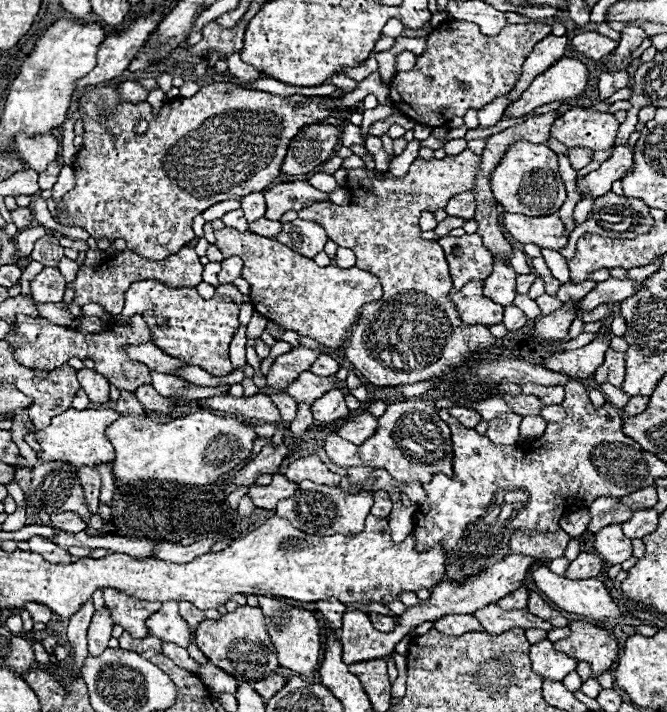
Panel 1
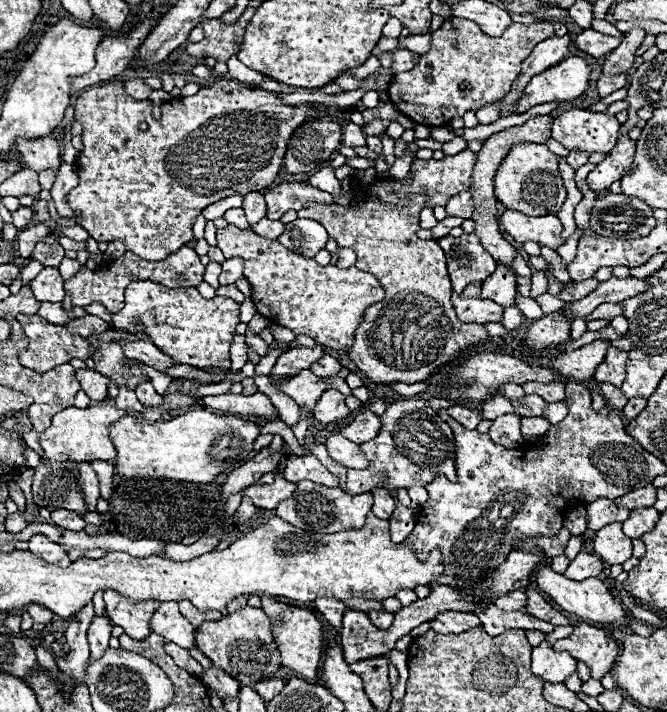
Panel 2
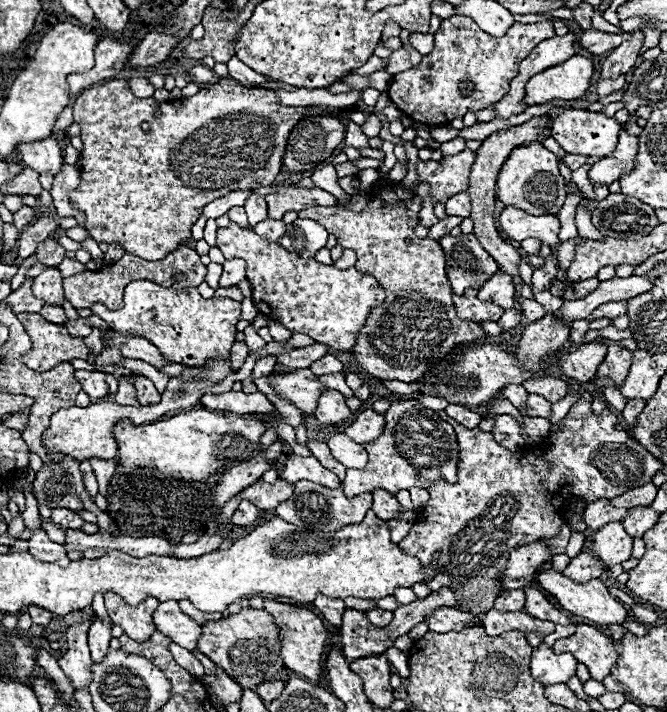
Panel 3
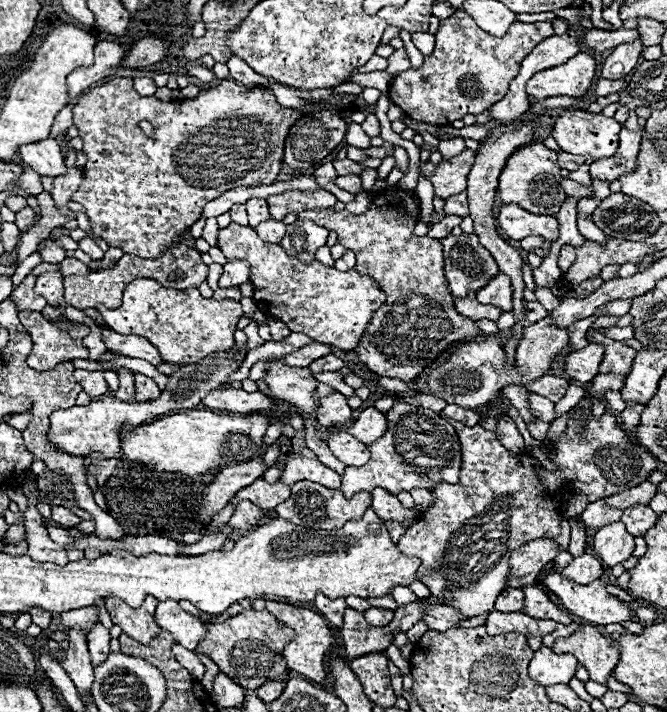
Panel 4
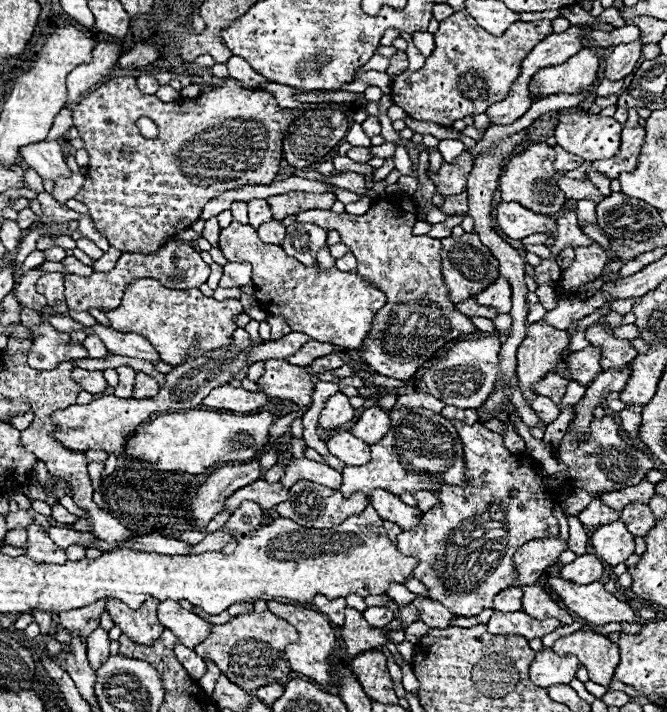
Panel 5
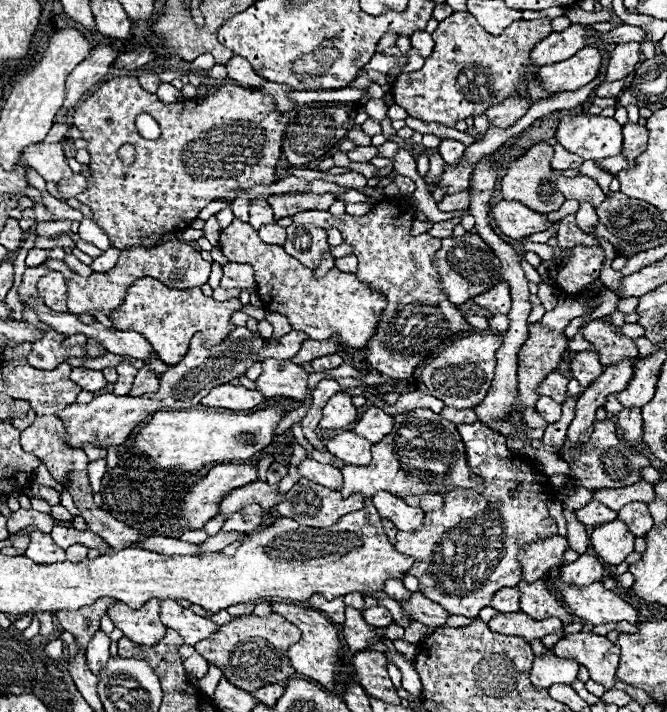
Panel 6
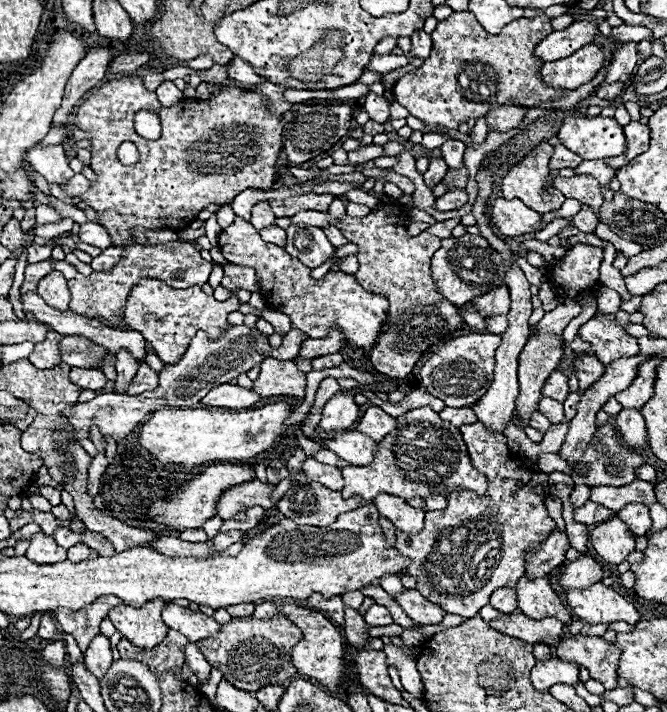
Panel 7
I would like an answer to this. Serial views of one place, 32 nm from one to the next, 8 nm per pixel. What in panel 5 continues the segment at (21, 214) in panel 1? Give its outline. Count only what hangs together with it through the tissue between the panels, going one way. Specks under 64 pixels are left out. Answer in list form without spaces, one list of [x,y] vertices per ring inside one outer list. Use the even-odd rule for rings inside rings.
[[[30,208],[20,210],[20,216],[18,216],[18,226],[20,226],[22,230],[28,230],[30,226],[34,226],[34,222],[36,222],[36,214],[34,214]]]

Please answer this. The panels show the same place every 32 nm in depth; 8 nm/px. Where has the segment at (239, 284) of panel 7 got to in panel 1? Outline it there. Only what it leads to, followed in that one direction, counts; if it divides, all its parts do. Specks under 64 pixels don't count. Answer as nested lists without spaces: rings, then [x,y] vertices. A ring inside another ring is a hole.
[[[238,256],[226,258],[222,262],[222,272],[220,272],[218,280],[220,280],[220,284],[232,284],[236,278],[240,278],[240,272],[242,272],[242,258],[238,258]]]

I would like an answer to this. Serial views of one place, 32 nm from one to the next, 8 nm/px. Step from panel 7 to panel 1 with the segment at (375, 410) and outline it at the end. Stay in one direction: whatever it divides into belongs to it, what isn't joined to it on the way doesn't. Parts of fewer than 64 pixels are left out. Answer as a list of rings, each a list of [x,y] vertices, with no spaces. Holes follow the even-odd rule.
[[[364,412],[364,414],[356,416],[352,422],[346,422],[338,430],[338,434],[342,438],[346,438],[346,440],[350,440],[350,442],[354,442],[354,444],[360,446],[364,440],[368,440],[370,436],[374,436],[376,428],[378,428],[378,418],[374,418],[370,412]]]

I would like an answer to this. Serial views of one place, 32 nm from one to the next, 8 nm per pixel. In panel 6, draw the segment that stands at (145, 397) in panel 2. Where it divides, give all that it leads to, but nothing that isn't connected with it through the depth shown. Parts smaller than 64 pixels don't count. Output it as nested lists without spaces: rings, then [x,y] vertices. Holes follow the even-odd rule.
[[[140,368],[138,370],[138,374],[136,374],[136,378],[134,378],[134,384],[132,384],[132,388],[130,388],[130,394],[132,396],[142,396],[142,392],[148,388],[152,384],[152,392],[158,388],[158,378],[156,378],[156,374],[152,372],[152,370],[148,370],[148,368]]]

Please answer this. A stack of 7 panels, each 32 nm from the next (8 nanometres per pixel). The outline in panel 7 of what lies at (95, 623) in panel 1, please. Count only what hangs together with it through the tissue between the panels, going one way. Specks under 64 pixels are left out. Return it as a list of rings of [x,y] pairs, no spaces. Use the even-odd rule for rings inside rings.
[[[98,634],[98,636],[90,642],[90,646],[88,646],[88,650],[86,650],[84,654],[86,654],[86,668],[88,668],[98,680],[102,680],[102,678],[104,678],[104,672],[108,672],[112,660],[114,660],[108,638],[102,636],[102,634]]]

